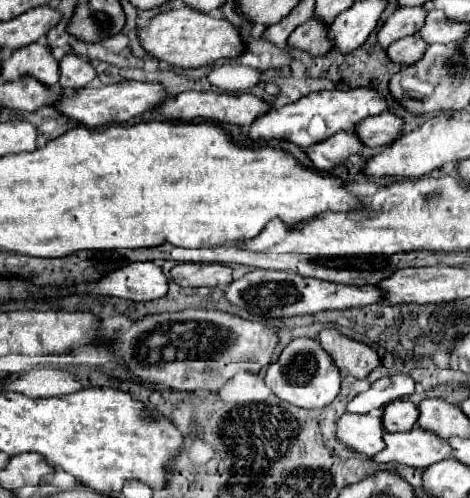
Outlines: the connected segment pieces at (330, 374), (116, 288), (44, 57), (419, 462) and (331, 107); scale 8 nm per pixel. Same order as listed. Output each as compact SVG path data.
M295 338L291 340L279 360L267 368L265 384L271 388L271 392L299 408L325 408L329 406L335 396L339 394L339 368L333 364L331 356L321 348L321 344L313 338Z
M155 262L127 264L95 282L91 294L147 302L167 294L167 276Z
M33 42L21 50L13 50L13 54L3 62L1 76L5 80L33 76L45 86L55 88L59 82L59 62L53 58L47 42Z
M413 426L409 432L395 432L383 436L385 450L369 458L375 464L403 464L411 468L427 468L439 460L449 458L451 448L445 440Z
M349 88L349 90L323 90L323 92L313 92L293 104L281 106L281 108L271 108L265 116L257 118L251 128L249 128L249 138L251 140L285 140L293 142L297 146L313 146L317 142L327 140L335 132L341 130L353 130L357 122L377 116L381 112L389 110L389 100L383 98L377 90L369 88Z

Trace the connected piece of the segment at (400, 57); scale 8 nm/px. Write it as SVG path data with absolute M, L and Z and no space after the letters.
M413 34L413 36L407 36L407 38L401 38L401 40L393 42L387 48L387 54L393 62L409 66L409 64L415 64L417 60L421 60L425 50L427 50L427 44L421 40L421 36Z

